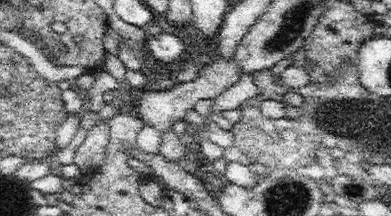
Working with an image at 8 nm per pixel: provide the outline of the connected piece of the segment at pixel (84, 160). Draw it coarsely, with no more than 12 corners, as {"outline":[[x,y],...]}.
{"outline":[[100,119],[76,149],[81,175],[103,164],[107,121]]}

